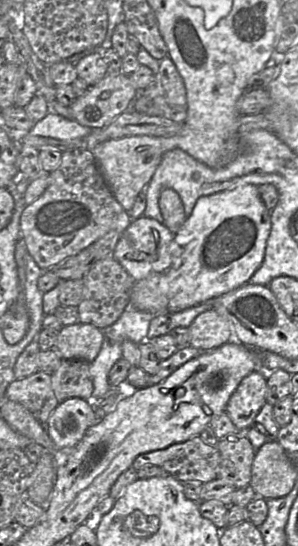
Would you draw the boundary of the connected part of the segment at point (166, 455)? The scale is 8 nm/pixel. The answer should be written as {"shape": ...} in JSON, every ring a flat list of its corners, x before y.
{"shape":[[196,435,164,449,139,454,131,468,139,470,145,465,160,466,180,482,207,483,218,476,219,451,216,445,208,445]]}

